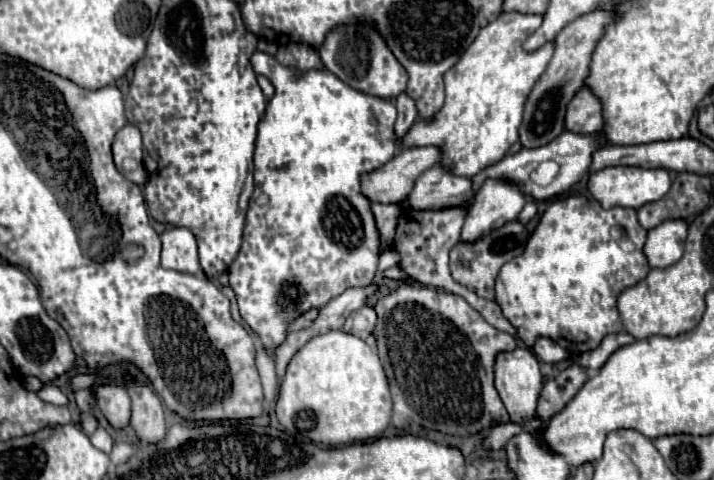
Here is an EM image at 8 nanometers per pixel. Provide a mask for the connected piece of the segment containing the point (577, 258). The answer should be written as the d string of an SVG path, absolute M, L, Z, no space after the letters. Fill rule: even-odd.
M585 195L557 199L541 215L523 253L501 267L495 281L495 301L529 349L539 337L549 337L567 351L579 349L579 353L583 353L597 349L605 335L615 333L615 309L619 295L627 287L643 281L651 271L643 255L645 239L647 231L637 223L635 209L603 209L597 199Z

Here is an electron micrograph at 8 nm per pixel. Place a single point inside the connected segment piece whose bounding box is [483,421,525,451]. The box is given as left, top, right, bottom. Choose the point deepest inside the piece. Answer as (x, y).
(499, 435)

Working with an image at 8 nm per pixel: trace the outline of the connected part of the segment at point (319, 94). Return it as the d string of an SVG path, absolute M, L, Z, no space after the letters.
M259 51L251 57L251 65L255 73L265 73L275 87L275 95L267 101L265 115L259 121L255 147L255 187L267 195L267 205L257 205L257 199L253 199L247 211L243 245L229 267L229 283L237 295L243 321L271 351L283 341L287 321L307 309L323 307L331 297L351 287L369 285L375 277L379 237L371 203L359 189L359 175L385 165L393 157L397 149L393 129L397 111L393 101L349 87L329 69L301 71Z

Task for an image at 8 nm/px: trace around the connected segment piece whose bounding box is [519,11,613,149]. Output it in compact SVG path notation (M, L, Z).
M593 11L593 13L587 13L579 19L575 19L571 25L567 25L555 37L555 41L553 41L555 53L553 53L545 73L539 77L539 81L531 89L527 103L525 103L525 113L523 113L523 121L519 127L519 143L523 147L527 147L527 149L543 147L543 145L551 143L559 133L565 131L565 121L563 121L565 107L571 101L571 97L575 97L575 93L583 87L583 81L589 75L591 53L603 35L605 23L611 23L611 21L613 21L611 11Z

